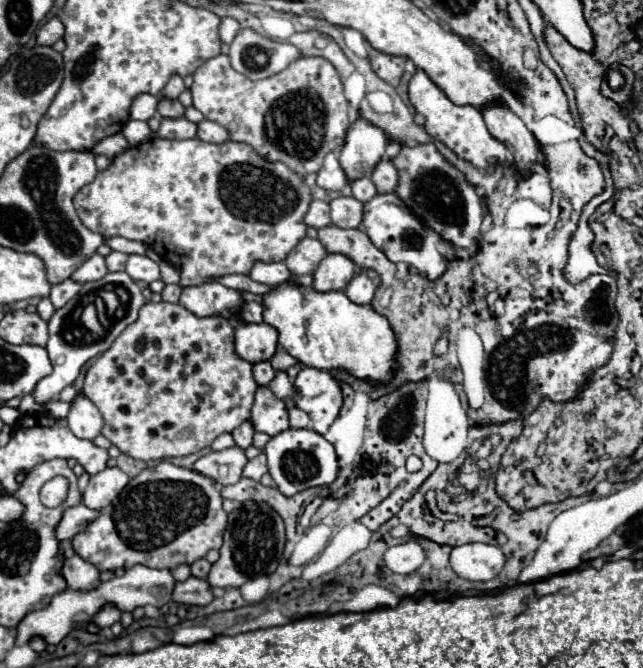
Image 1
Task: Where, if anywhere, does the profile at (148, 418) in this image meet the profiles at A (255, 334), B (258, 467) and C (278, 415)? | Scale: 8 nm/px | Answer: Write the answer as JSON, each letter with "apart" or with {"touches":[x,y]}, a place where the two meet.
{"A":{"touches":[236,351]},"B":"apart","C":{"touches":[253,403]}}

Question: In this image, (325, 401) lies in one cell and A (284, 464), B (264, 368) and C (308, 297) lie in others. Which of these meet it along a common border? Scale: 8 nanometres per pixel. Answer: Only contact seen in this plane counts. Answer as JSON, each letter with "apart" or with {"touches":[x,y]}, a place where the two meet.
{"A":{"touches":[316,431]},"B":"apart","C":{"touches":[316,368]}}

